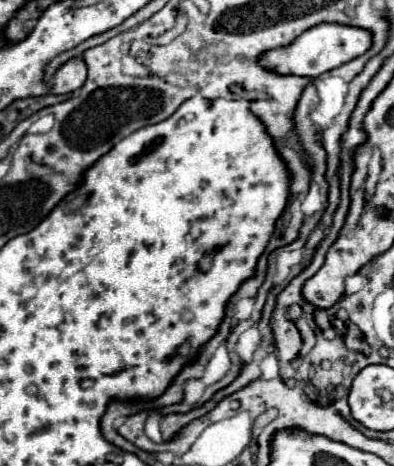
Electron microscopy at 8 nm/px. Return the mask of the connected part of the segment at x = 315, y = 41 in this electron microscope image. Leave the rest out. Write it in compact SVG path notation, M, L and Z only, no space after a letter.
M319 24L319 26L309 28L301 36L297 36L293 44L263 52L263 56L259 56L259 64L278 74L316 78L361 56L369 46L371 46L371 32L363 28L353 28L353 26L343 26L343 24Z

